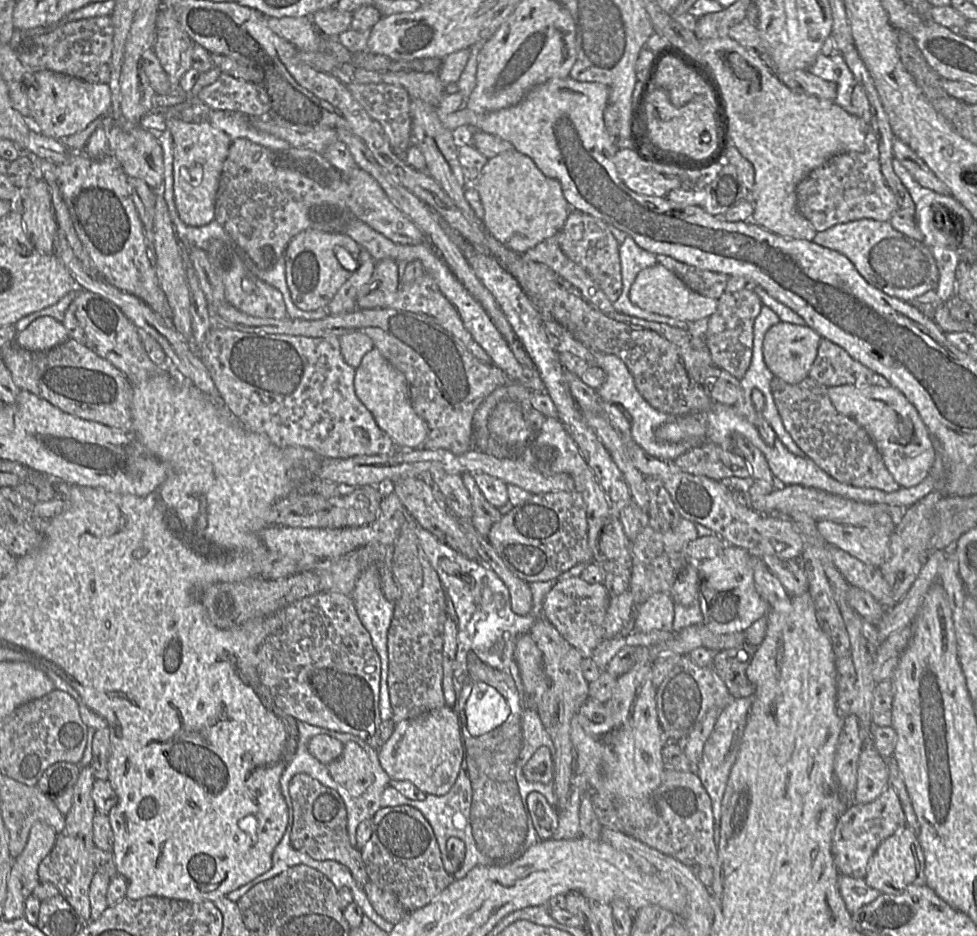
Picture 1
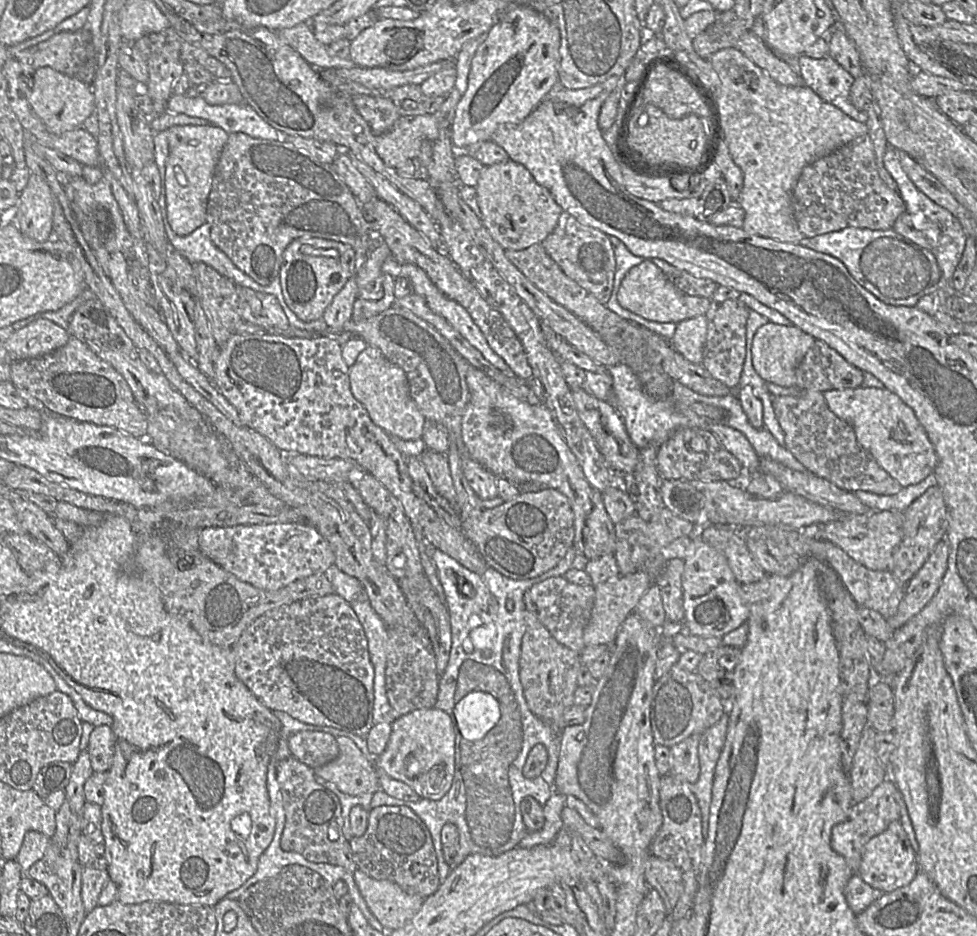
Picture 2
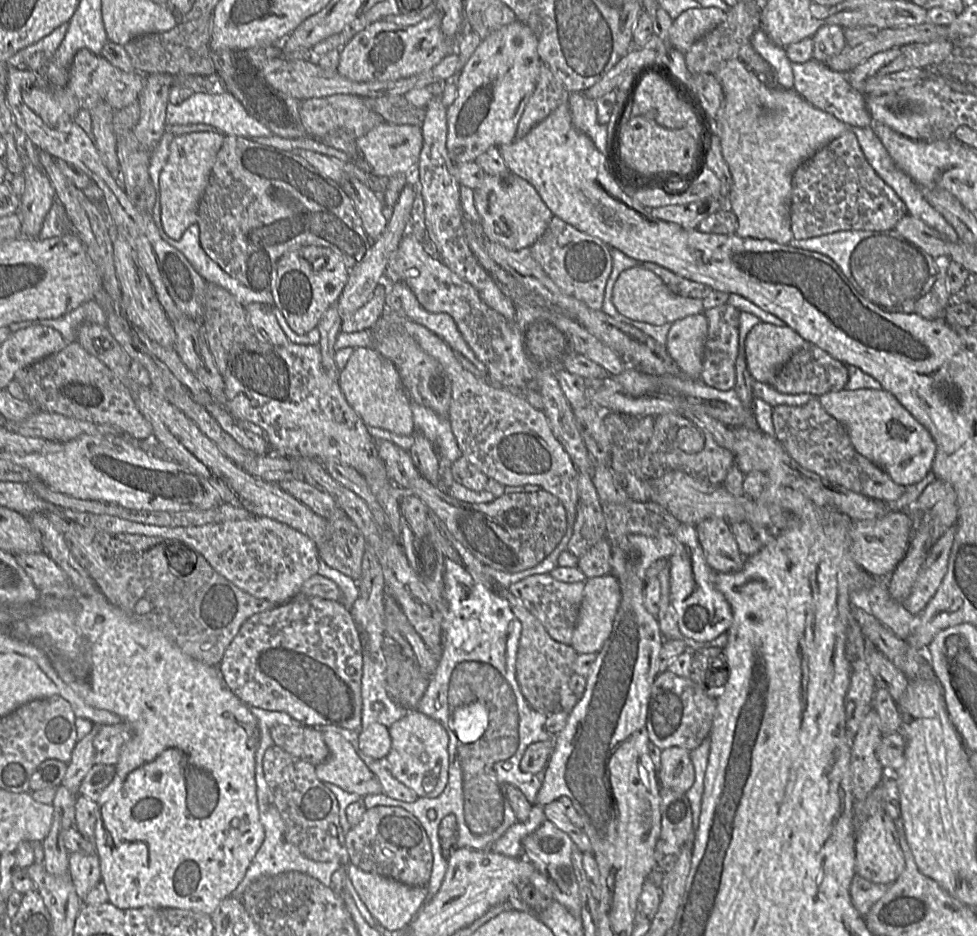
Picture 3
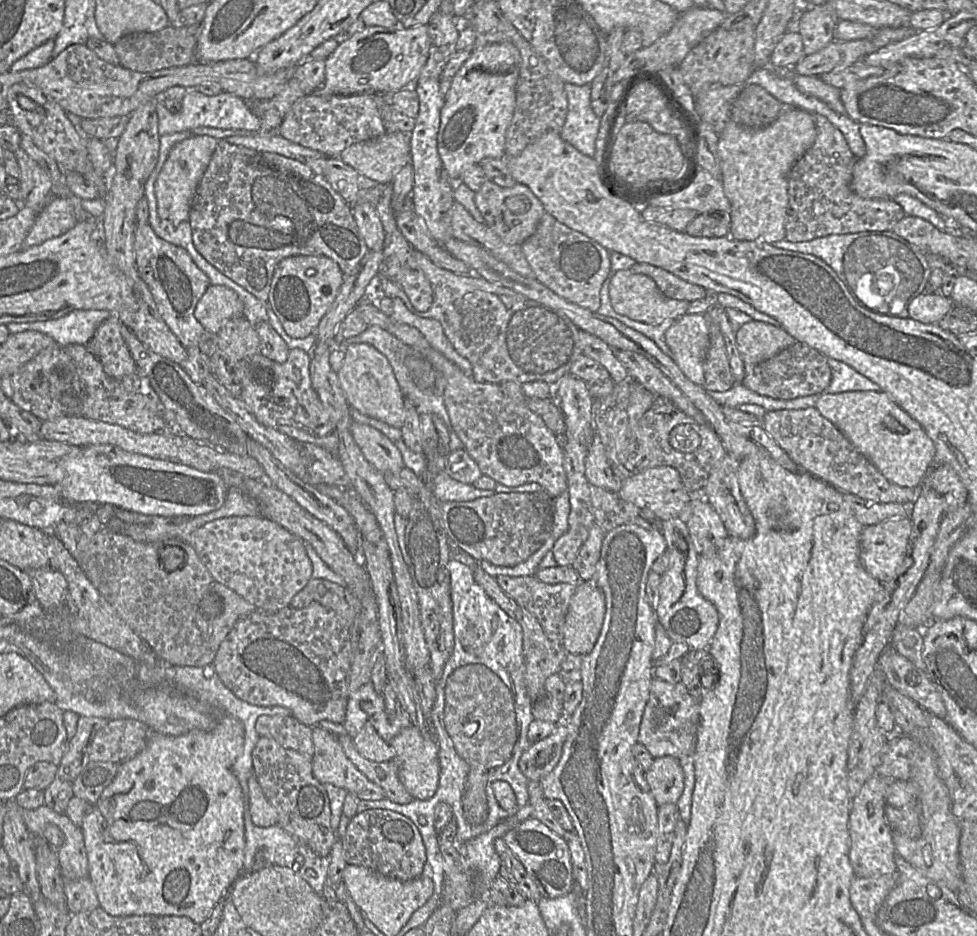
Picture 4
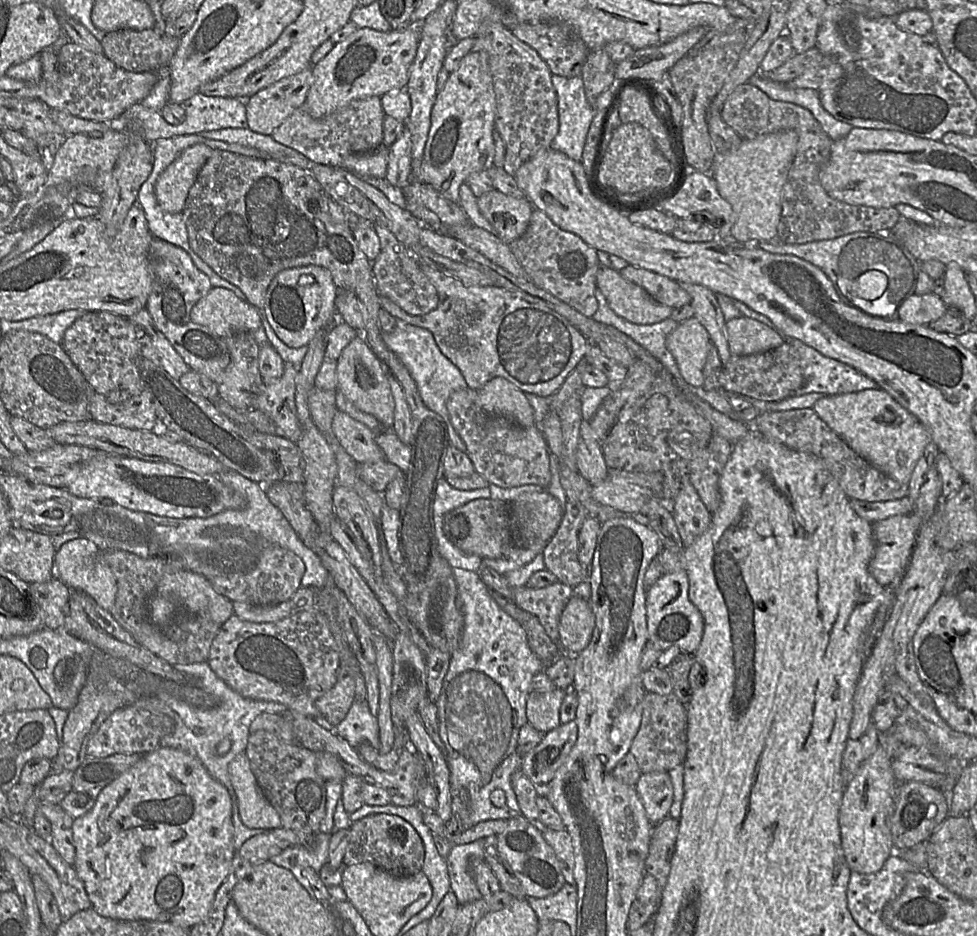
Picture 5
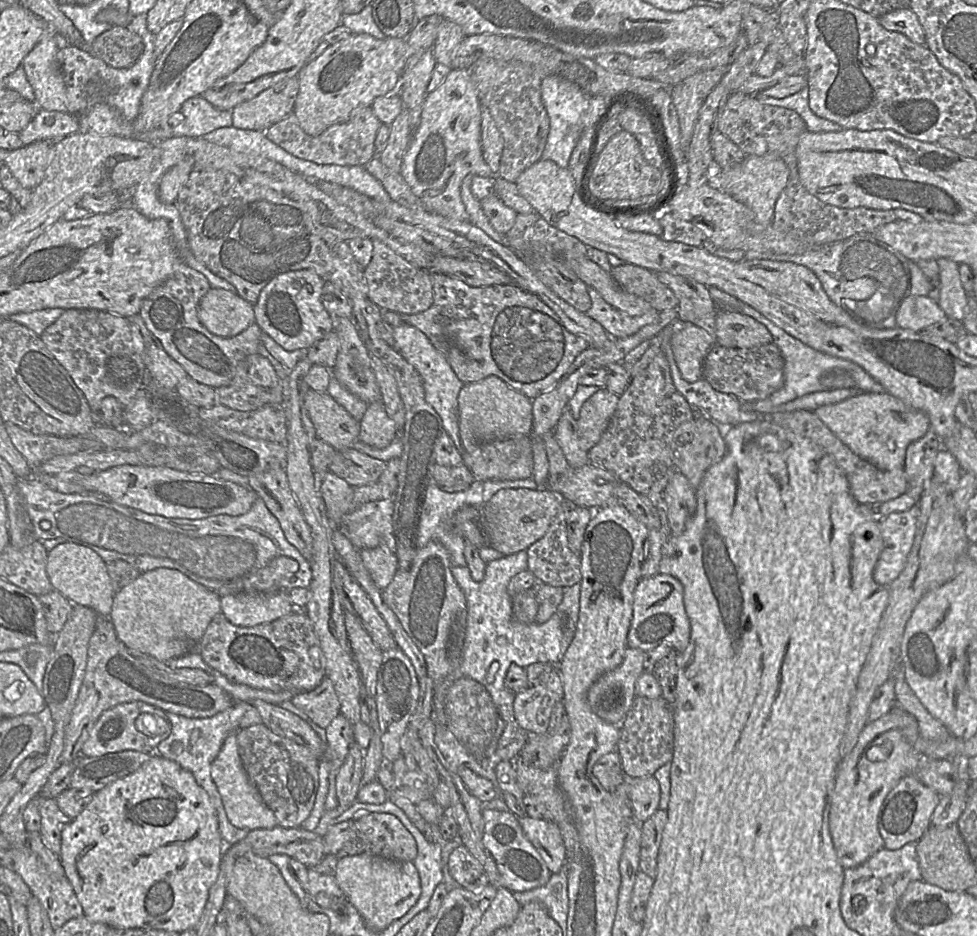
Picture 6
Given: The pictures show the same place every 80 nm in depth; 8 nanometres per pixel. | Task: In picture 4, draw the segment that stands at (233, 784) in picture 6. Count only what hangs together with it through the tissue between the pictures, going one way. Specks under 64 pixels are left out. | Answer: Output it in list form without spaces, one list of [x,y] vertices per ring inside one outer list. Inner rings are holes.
[[[255,774],[247,778],[247,811],[256,826],[278,824],[277,811],[263,792]]]

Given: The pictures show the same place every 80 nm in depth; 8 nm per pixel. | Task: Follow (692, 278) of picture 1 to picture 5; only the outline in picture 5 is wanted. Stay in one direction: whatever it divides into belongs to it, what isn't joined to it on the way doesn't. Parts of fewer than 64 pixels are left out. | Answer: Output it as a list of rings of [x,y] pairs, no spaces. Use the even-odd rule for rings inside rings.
[[[633,265],[624,267],[619,273],[624,279],[642,287],[663,305],[677,309],[690,303],[690,295],[676,280]]]

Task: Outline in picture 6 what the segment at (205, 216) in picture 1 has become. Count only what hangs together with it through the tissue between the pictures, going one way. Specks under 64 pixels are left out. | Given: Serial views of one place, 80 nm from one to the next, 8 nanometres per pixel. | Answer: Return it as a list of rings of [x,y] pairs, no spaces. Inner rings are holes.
[[[186,155],[163,175],[158,187],[158,197],[163,203],[175,204],[180,190],[194,170],[194,165],[194,157]]]

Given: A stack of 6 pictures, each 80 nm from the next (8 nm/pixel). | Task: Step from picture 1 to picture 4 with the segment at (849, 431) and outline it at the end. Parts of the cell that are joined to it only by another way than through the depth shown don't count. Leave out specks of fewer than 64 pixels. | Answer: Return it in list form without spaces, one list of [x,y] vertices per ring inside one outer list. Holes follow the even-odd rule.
[[[816,407],[766,412],[761,425],[803,471],[844,493],[873,502],[905,505],[911,505],[917,495],[918,489],[902,487],[888,481]]]

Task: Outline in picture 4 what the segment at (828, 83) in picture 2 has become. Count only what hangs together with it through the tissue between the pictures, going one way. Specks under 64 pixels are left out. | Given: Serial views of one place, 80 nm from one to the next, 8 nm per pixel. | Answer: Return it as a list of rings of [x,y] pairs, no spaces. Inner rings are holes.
[[[791,68],[787,70],[790,73],[793,83],[801,92],[820,99],[833,111],[845,114],[845,108],[838,88],[825,83],[820,76],[798,75]]]

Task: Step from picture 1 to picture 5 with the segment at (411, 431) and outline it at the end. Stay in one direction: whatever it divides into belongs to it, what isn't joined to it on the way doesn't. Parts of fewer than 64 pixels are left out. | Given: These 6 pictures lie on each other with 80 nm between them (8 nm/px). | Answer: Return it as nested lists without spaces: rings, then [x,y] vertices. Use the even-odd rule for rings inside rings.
[[[361,333],[342,350],[336,369],[337,389],[358,409],[374,416],[383,426],[392,427],[394,399],[389,384],[390,371],[367,345]]]

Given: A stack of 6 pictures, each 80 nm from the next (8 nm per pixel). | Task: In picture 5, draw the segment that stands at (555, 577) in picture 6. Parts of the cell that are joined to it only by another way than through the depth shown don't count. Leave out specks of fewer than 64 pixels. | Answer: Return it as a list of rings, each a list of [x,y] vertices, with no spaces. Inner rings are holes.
[[[566,499],[566,506],[563,510],[561,523],[542,552],[545,569],[557,577],[558,582],[576,586],[588,577],[588,569],[585,568],[578,559],[578,534],[584,520],[589,517],[589,512],[584,504]]]

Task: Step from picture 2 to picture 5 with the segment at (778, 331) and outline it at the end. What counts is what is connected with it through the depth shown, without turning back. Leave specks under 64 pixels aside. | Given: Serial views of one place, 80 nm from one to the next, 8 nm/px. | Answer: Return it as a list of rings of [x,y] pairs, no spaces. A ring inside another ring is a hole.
[[[743,315],[727,321],[726,331],[732,356],[763,353],[785,343],[777,330]]]

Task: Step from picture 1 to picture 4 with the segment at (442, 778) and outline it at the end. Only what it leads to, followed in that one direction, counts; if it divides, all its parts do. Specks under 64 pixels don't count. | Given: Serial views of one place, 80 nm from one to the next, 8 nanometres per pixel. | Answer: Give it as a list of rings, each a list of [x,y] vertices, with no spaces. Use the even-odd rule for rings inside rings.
[[[409,726],[403,728],[391,741],[395,750],[394,760],[398,766],[398,776],[414,799],[427,800],[433,797],[439,786],[440,761],[439,746],[429,728]]]

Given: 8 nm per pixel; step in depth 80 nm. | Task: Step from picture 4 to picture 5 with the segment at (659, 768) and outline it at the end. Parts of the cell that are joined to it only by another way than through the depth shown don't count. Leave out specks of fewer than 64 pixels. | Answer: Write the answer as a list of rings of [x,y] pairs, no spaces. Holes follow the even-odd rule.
[[[668,771],[642,774],[635,789],[652,824],[658,824],[669,815],[673,804],[673,784]]]

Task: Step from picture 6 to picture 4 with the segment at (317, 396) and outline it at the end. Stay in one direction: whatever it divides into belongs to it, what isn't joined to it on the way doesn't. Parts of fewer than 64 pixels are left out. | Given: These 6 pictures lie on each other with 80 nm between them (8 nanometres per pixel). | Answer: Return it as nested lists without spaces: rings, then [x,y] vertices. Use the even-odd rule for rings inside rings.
[[[353,421],[350,433],[364,458],[378,471],[398,473],[405,468],[395,443],[376,429]]]

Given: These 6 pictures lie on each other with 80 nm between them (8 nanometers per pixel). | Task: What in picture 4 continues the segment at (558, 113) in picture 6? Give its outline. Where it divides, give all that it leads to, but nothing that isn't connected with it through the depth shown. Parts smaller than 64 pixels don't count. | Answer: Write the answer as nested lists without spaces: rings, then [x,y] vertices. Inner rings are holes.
[[[564,83],[564,90],[567,113],[560,136],[584,155],[593,157],[600,118],[591,106],[590,85]]]

